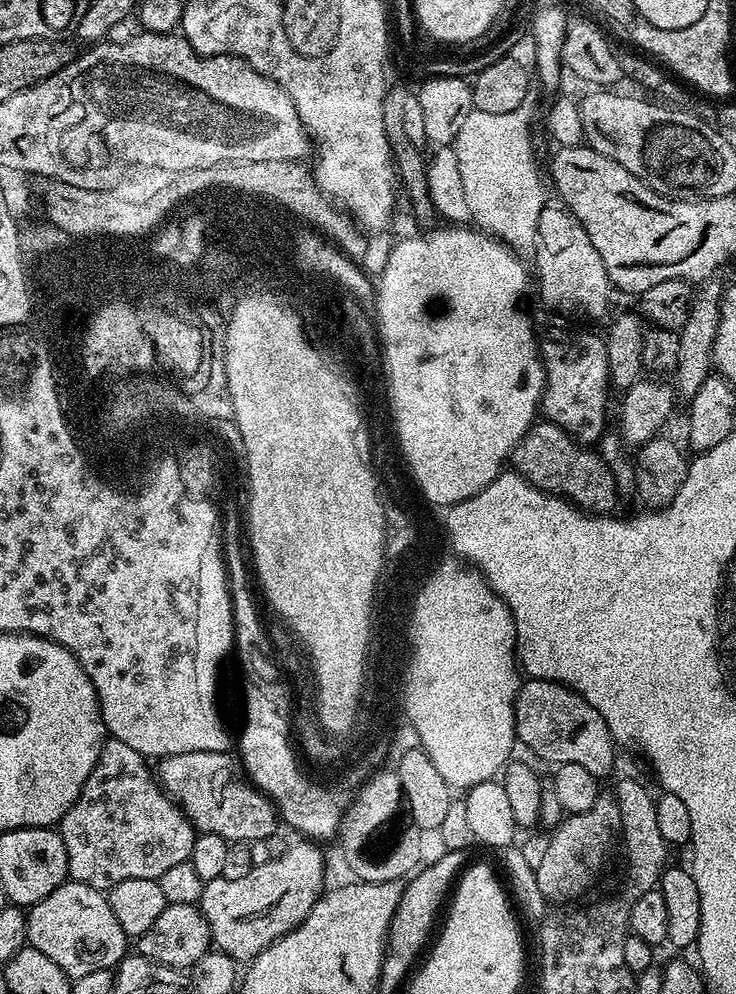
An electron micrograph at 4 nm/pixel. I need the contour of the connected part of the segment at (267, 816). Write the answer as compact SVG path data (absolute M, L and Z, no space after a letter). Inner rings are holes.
M227 751L191 752L190 754L174 754L165 756L159 761L158 779L160 787L179 804L185 816L192 822L197 833L220 835L227 842L233 840L248 840L247 842L262 842L268 835L278 830L278 811L272 800L251 783L245 775L243 767L235 755L227 756Z

